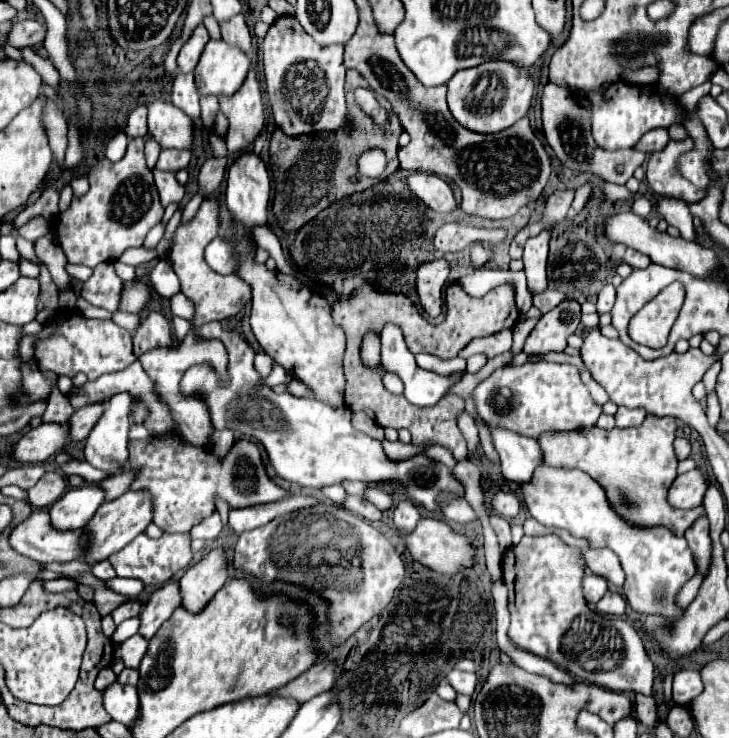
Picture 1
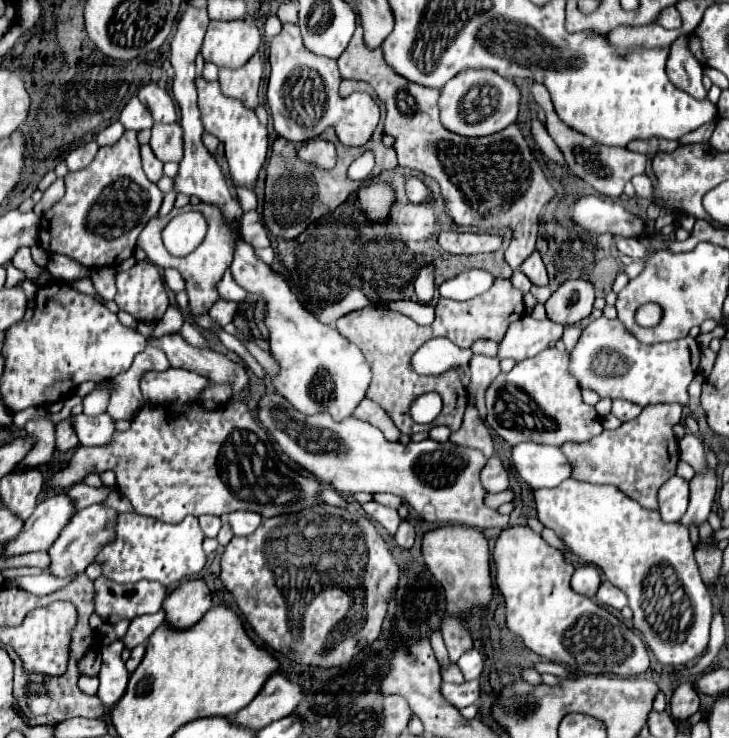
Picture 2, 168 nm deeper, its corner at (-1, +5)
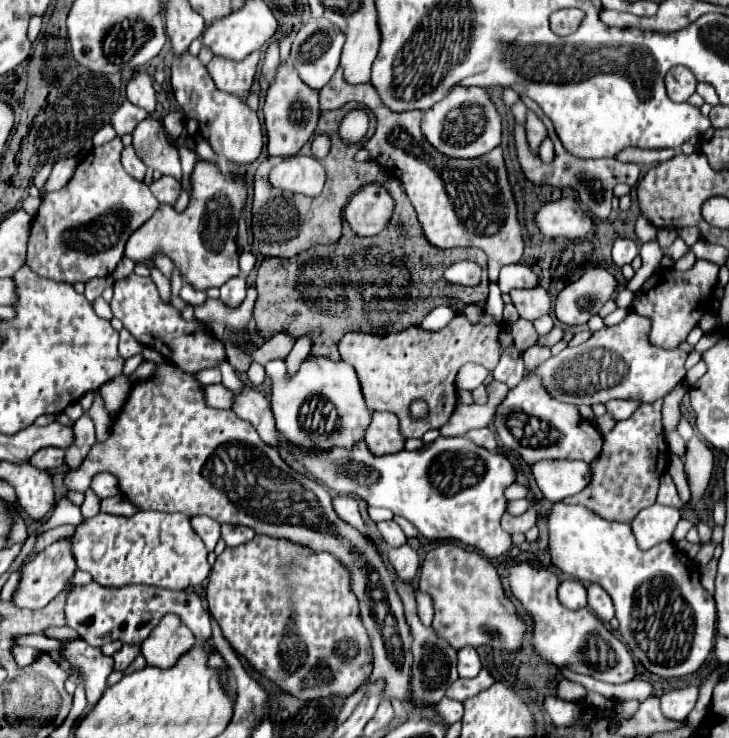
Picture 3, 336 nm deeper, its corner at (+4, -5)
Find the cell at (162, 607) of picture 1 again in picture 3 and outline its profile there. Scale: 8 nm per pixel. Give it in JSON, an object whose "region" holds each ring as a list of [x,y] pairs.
{"region":[[[122,646],[122,650],[118,650],[118,654],[114,654],[112,658],[114,658],[114,668],[116,670],[126,670],[126,666],[140,654],[140,648],[142,646]]]}

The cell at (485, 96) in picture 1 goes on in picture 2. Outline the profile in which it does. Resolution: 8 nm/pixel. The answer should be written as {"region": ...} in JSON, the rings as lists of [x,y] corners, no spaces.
{"region":[[[465,70],[451,78],[439,96],[441,124],[459,136],[479,138],[501,132],[517,120],[519,112],[519,90],[511,80],[501,78],[491,70]]]}

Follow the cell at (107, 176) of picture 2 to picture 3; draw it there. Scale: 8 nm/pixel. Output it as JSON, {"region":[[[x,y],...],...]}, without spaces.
{"region":[[[116,136],[112,142],[104,146],[92,148],[92,152],[78,164],[70,182],[56,192],[48,192],[42,198],[40,210],[32,222],[32,234],[28,240],[28,256],[26,256],[26,264],[36,274],[68,284],[110,276],[116,270],[118,262],[124,258],[124,246],[130,234],[138,230],[154,214],[154,210],[158,210],[158,200],[150,194],[150,188],[144,182],[132,178],[124,170],[120,160],[122,150],[124,144],[120,136]]]}

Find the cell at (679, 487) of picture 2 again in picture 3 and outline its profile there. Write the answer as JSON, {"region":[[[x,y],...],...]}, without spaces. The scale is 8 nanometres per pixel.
{"region":[[[652,504],[638,512],[638,516],[632,520],[632,530],[636,536],[638,546],[642,550],[648,550],[660,542],[672,540],[672,532],[680,520],[680,510],[672,506]]]}

